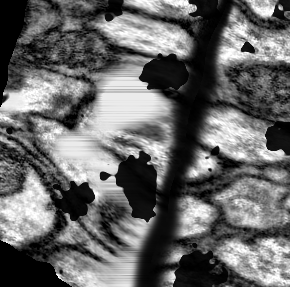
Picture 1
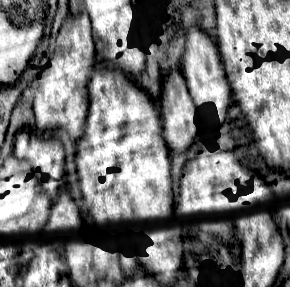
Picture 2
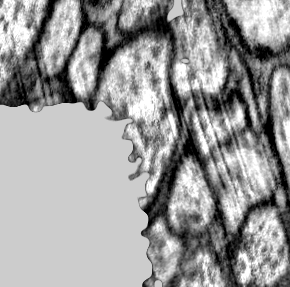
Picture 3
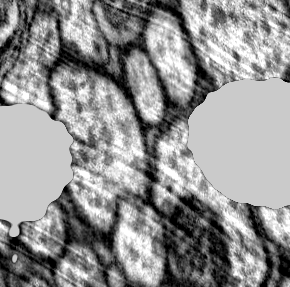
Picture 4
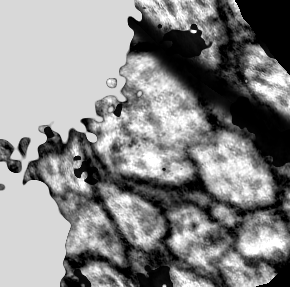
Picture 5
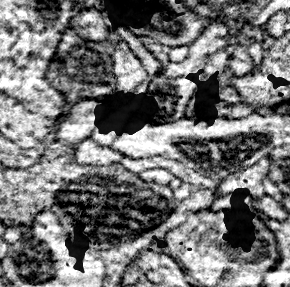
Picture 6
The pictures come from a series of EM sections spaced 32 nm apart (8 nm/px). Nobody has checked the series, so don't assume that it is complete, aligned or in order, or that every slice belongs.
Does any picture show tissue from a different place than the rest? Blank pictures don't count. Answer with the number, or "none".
6

